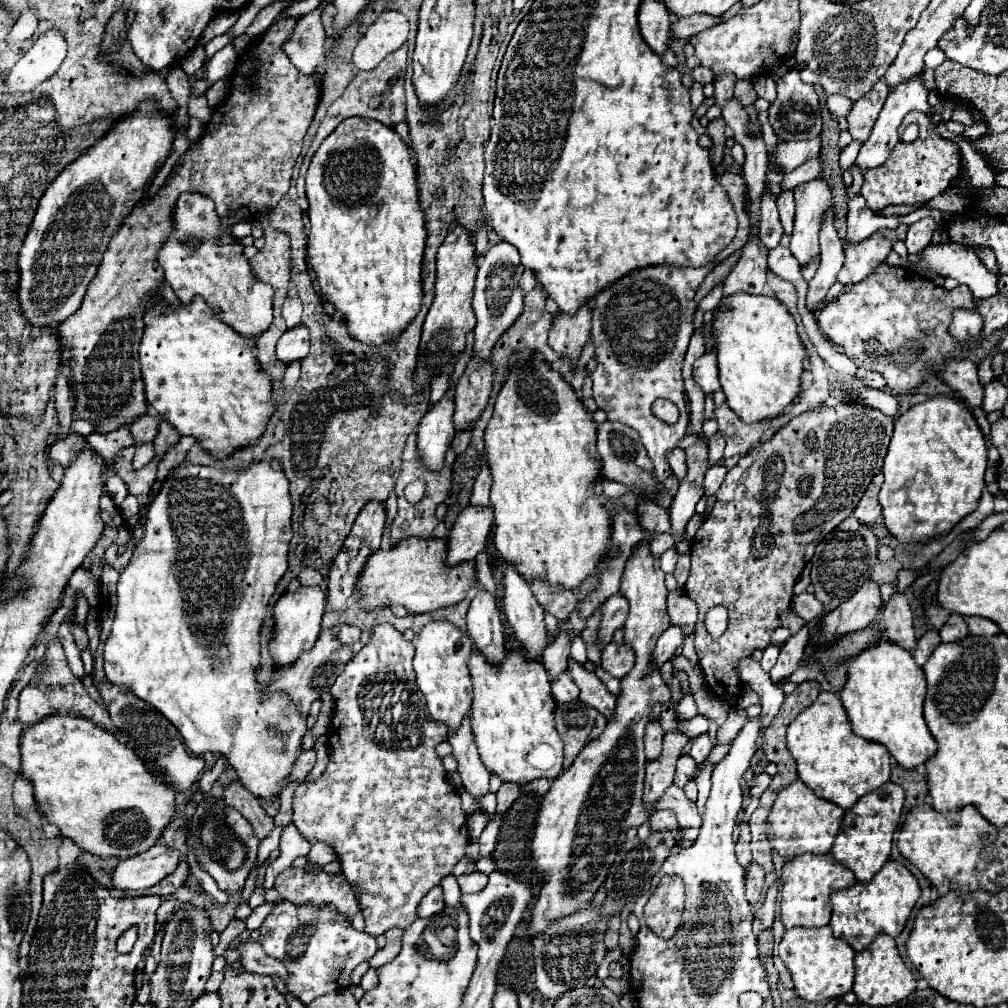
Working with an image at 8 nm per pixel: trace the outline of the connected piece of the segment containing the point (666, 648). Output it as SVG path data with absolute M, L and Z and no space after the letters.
M671 625L671 627L659 637L657 647L655 647L655 653L653 653L657 665L663 665L667 659L673 657L675 649L681 647L683 637L685 637L685 633L683 633L683 629L681 629L679 625Z

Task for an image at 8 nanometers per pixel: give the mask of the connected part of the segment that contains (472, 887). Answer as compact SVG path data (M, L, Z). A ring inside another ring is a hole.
M473 871L467 875L459 875L457 881L459 881L459 887L463 893L477 893L479 889L483 889L487 885L487 875Z

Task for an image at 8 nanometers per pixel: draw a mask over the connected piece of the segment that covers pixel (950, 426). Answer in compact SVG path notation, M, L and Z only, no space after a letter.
M935 395L925 403L913 405L907 413L897 417L889 451L883 463L885 483L879 491L879 503L883 507L883 519L889 533L899 541L927 541L935 535L951 531L955 523L977 509L977 501L985 485L985 469L987 441L971 409L963 401L947 395Z

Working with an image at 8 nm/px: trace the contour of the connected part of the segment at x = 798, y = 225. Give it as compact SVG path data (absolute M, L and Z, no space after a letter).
M813 179L795 187L795 225L789 249L801 267L819 255L819 219L829 205L831 191L825 181Z

